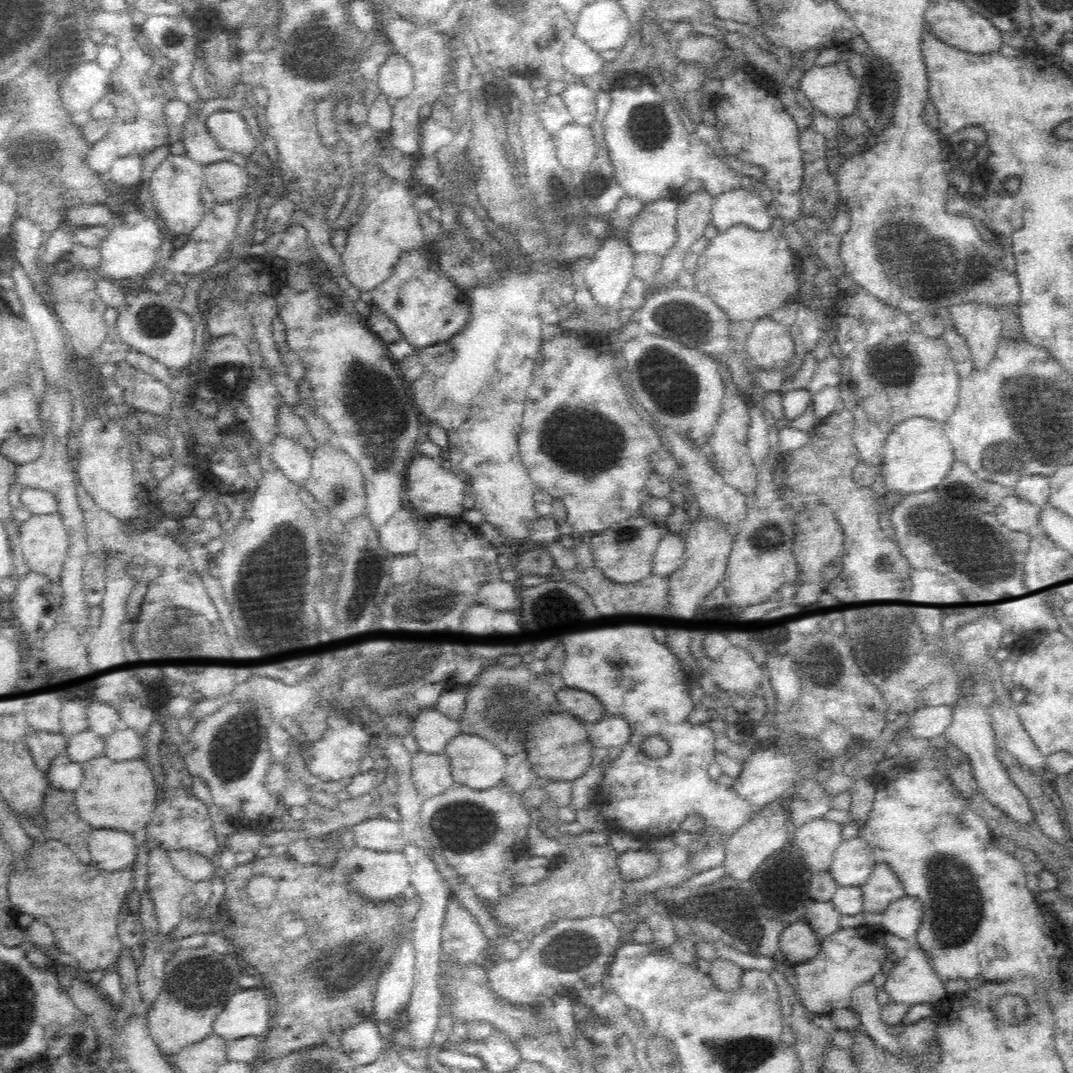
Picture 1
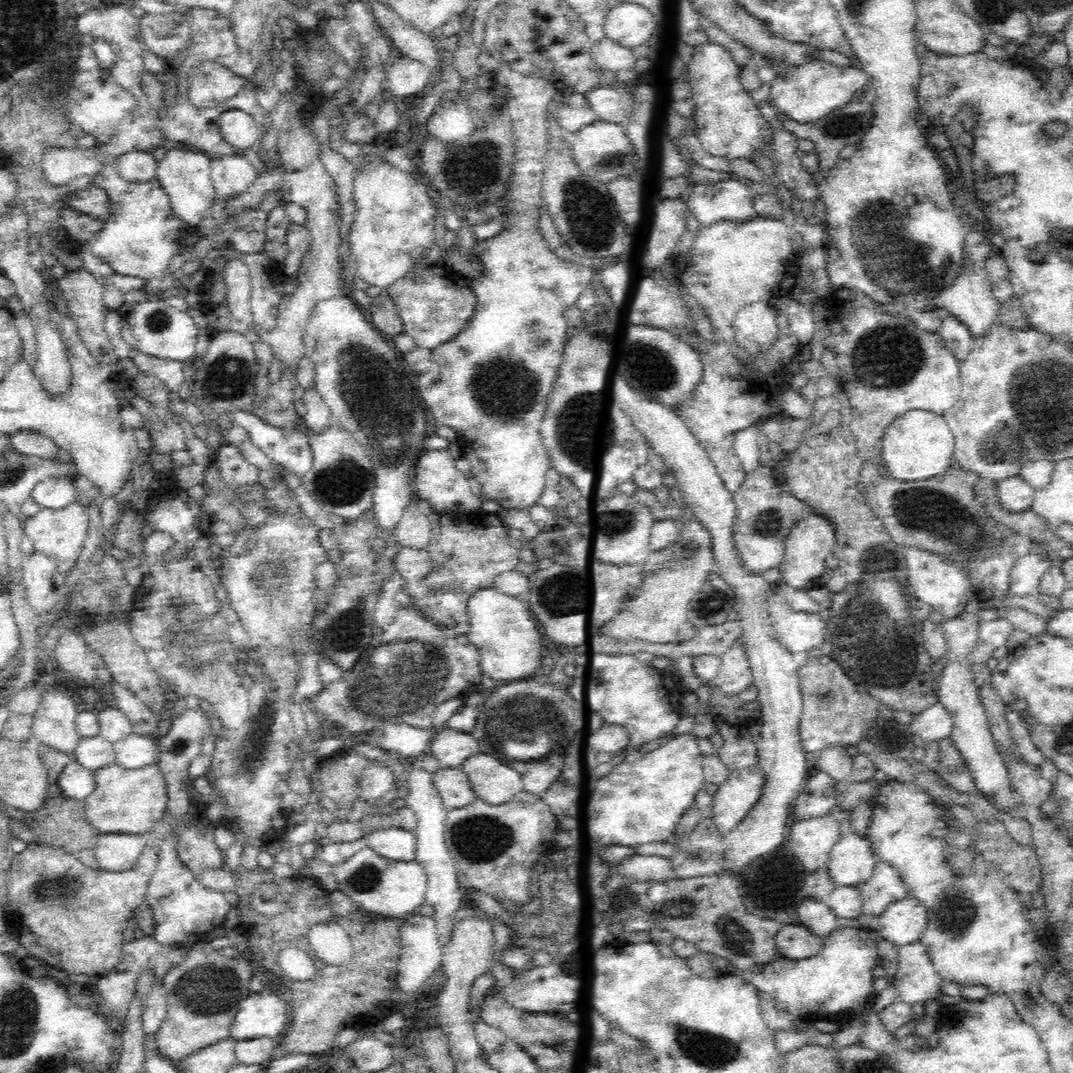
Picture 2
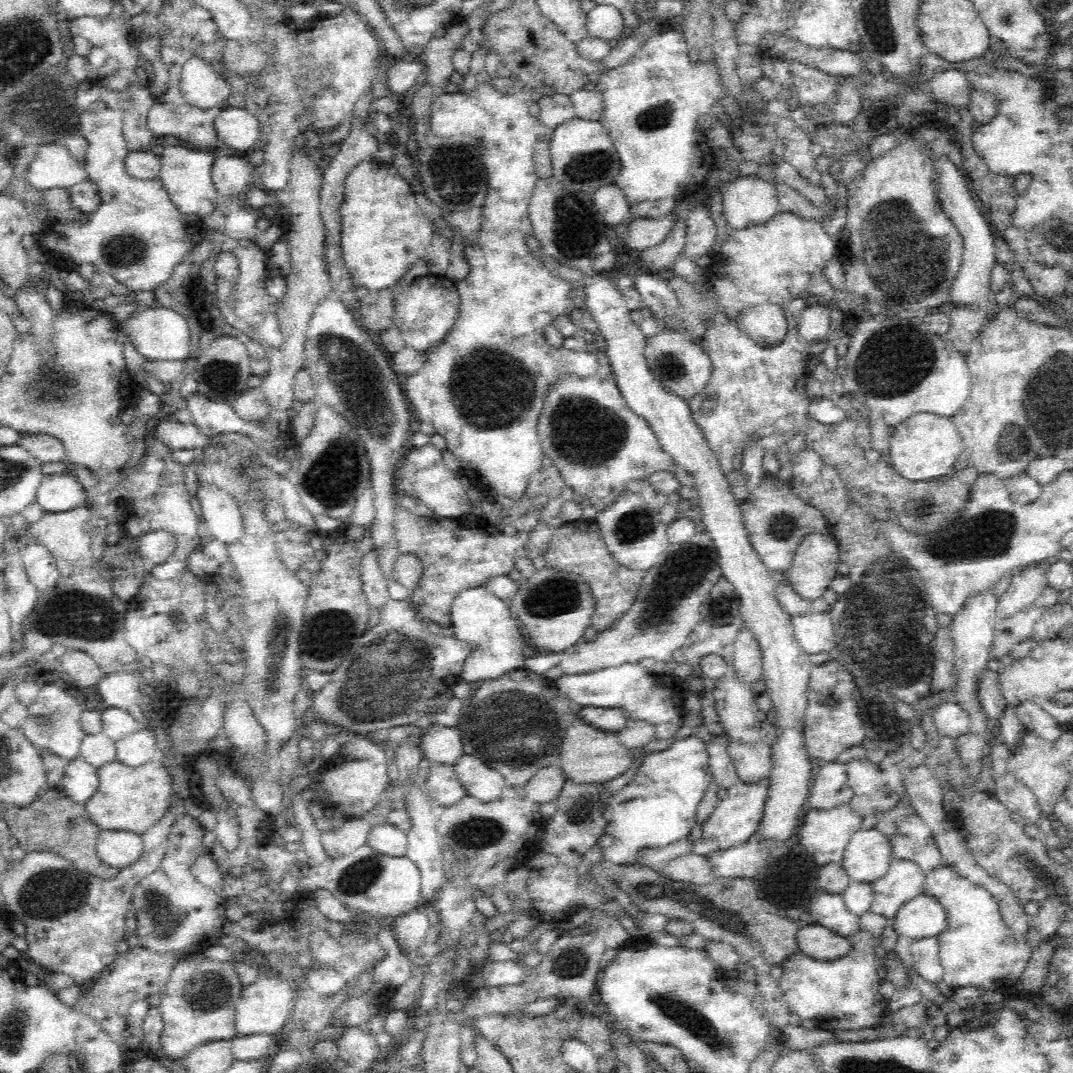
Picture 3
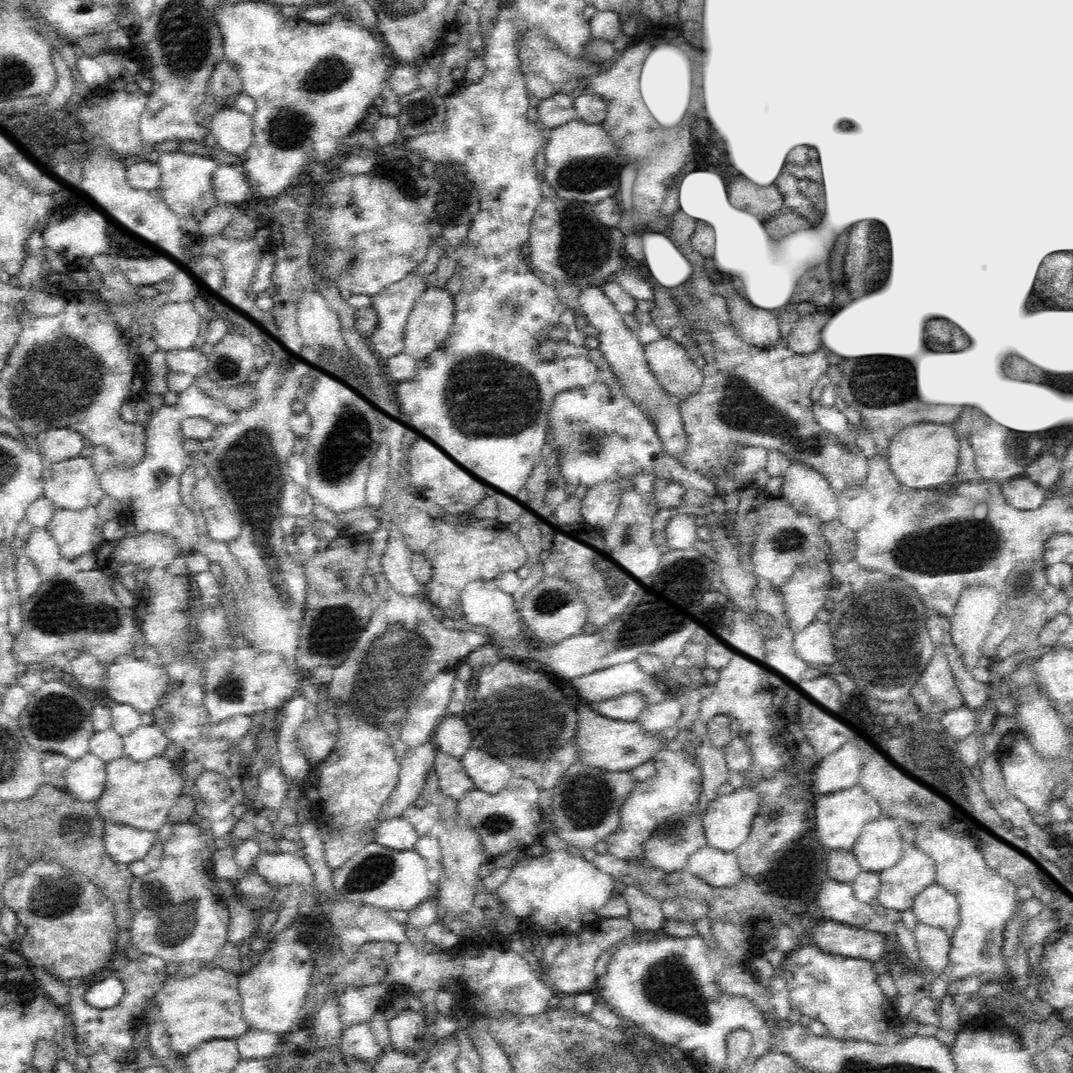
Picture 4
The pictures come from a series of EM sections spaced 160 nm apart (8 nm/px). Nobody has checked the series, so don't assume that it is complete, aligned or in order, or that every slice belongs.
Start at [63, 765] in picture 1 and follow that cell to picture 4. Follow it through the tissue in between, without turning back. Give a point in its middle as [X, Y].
[86, 778]

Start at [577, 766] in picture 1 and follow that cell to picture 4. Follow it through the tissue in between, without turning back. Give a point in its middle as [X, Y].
[618, 746]

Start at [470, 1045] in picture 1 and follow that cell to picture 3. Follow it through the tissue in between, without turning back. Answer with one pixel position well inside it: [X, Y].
[495, 1067]

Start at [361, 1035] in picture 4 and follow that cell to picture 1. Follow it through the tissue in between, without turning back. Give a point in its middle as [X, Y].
[363, 1043]

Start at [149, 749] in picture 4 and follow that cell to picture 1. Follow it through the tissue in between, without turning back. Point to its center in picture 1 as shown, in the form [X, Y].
[122, 745]

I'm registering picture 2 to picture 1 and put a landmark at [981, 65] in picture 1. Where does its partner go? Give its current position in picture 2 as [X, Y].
[970, 62]

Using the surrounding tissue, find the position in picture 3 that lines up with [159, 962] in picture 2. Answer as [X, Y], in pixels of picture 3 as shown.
[155, 962]

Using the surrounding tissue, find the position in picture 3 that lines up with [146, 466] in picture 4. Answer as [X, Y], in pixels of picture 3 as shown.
[141, 473]

